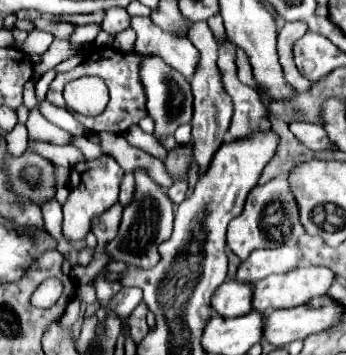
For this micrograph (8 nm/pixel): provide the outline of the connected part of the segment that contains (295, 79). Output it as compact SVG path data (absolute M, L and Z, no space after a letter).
M286 22L280 32L278 32L278 54L280 54L280 64L288 76L288 82L292 86L296 86L298 92L304 92L310 82L306 78L302 78L302 74L296 70L294 60L292 60L292 46L296 42L296 38L302 38L302 34L308 30L306 22Z

